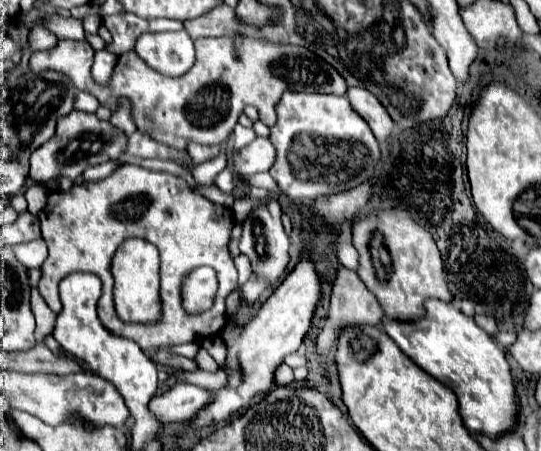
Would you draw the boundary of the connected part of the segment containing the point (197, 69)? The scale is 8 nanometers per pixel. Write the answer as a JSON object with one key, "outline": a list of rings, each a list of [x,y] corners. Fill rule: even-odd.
{"outline":[[[250,37],[196,39],[196,63],[182,77],[166,77],[166,75],[154,71],[131,50],[118,57],[110,81],[106,85],[98,85],[90,73],[92,63],[94,63],[94,49],[90,47],[88,41],[62,39],[62,41],[58,41],[58,45],[54,49],[34,51],[30,55],[30,69],[34,73],[58,71],[58,73],[66,75],[76,89],[82,87],[80,91],[88,91],[88,93],[96,95],[100,105],[108,107],[112,113],[120,107],[120,99],[128,99],[130,107],[132,107],[132,119],[136,123],[136,129],[142,131],[144,135],[148,135],[150,139],[164,143],[176,151],[186,151],[188,143],[200,143],[200,145],[224,143],[230,137],[230,133],[234,131],[234,125],[238,123],[238,117],[246,105],[254,105],[260,113],[260,121],[264,125],[272,127],[276,121],[278,97],[282,97],[282,93],[286,89],[306,91],[306,93],[330,93],[330,95],[346,95],[346,89],[348,89],[344,77],[322,57],[314,55],[310,49],[304,49],[298,45],[274,45],[274,43],[264,43],[264,41],[250,39]]]}

